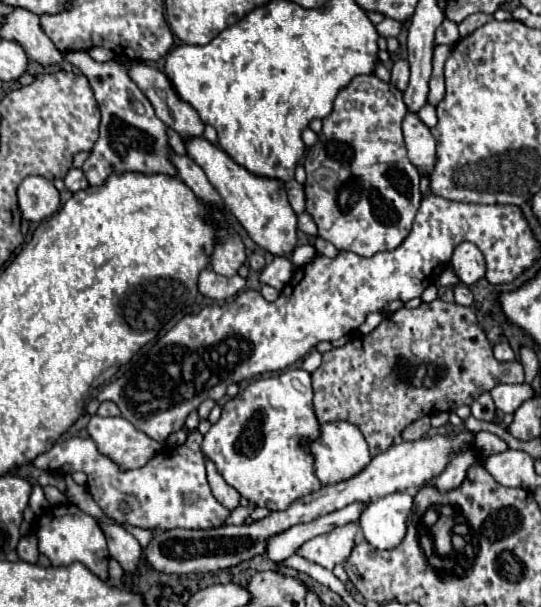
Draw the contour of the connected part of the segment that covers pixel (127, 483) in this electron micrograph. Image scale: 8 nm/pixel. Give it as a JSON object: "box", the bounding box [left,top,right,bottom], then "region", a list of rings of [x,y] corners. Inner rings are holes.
{"box":[33,430,229,532],"region":[[[197,430],[189,432],[185,444],[157,452],[143,468],[119,472],[119,468],[109,458],[103,458],[95,450],[95,444],[89,438],[75,436],[55,444],[45,454],[39,454],[33,460],[33,466],[59,474],[85,472],[89,478],[87,480],[89,494],[101,506],[101,510],[117,522],[127,522],[157,532],[173,528],[207,530],[221,526],[229,516],[229,510],[221,506],[211,494],[205,476],[205,456],[201,452],[201,442],[203,436]],[[121,504],[127,504],[129,512],[123,512]]]}

